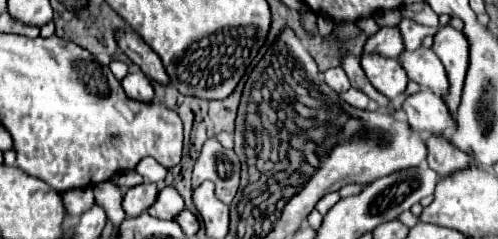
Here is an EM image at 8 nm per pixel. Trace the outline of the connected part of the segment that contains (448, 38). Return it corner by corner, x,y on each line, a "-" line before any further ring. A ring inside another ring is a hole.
443,25
435,33
435,43
431,49
439,55
441,63
449,73
451,87
449,87
449,97
445,97
445,103
449,105
449,109
457,111
461,101
463,81
469,67
469,41
463,31
453,29
451,25

